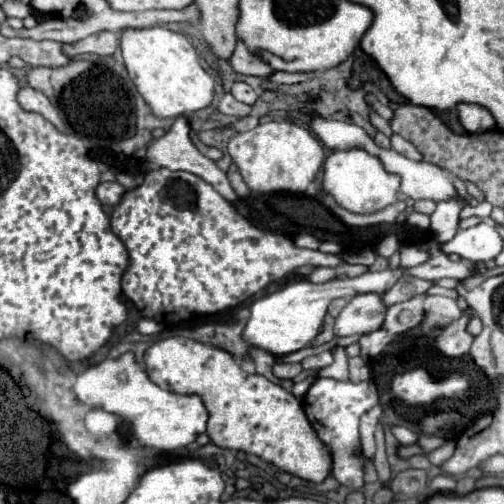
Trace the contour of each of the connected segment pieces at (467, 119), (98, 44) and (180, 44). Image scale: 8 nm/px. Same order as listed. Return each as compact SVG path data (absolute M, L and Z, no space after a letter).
M459 104L457 106L459 120L467 132L487 132L495 128L495 120L491 112L477 104Z
M97 32L97 34L91 34L87 36L85 40L79 40L75 42L73 46L65 46L65 52L69 56L77 56L77 54L97 54L97 56L113 56L117 50L117 34L113 32Z
M163 26L153 28L127 28L119 34L123 62L143 100L159 118L183 116L201 110L213 100L213 78L201 68L191 42Z

